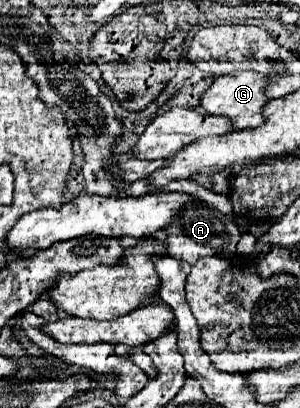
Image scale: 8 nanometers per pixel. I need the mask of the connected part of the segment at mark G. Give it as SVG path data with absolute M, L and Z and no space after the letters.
M238 71L232 75L224 75L224 77L214 79L214 83L202 95L200 105L212 115L230 117L234 129L258 127L262 123L262 107L268 103L268 97L264 93L266 83L268 83L268 77L254 71Z

